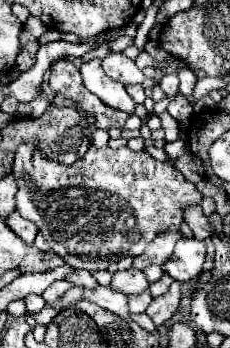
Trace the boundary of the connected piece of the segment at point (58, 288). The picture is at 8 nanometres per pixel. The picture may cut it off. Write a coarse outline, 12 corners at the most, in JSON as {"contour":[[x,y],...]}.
{"contour":[[67,280],[53,282],[41,296],[53,302],[75,284]]}

